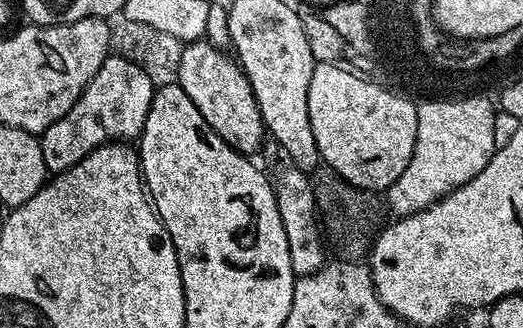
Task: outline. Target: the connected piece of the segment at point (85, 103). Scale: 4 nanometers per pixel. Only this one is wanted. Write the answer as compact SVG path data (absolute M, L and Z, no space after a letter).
M121 55L107 56L76 104L41 134L47 170L54 175L63 173L65 169L80 164L93 149L99 149L101 145L122 143L130 139L126 137L141 138L155 88L155 83L139 62Z

